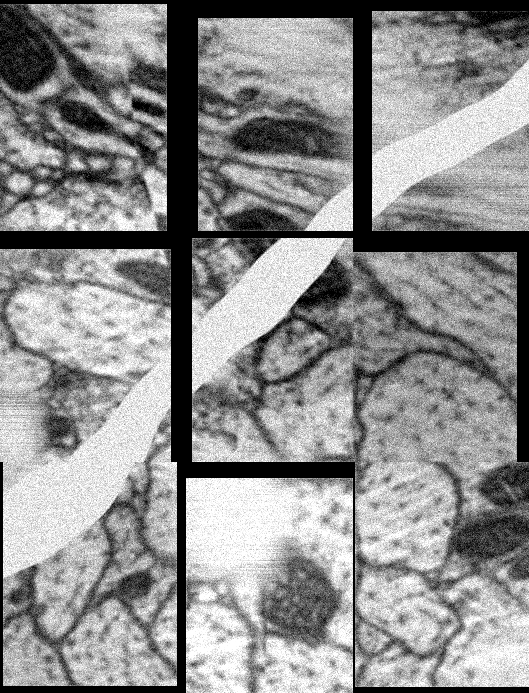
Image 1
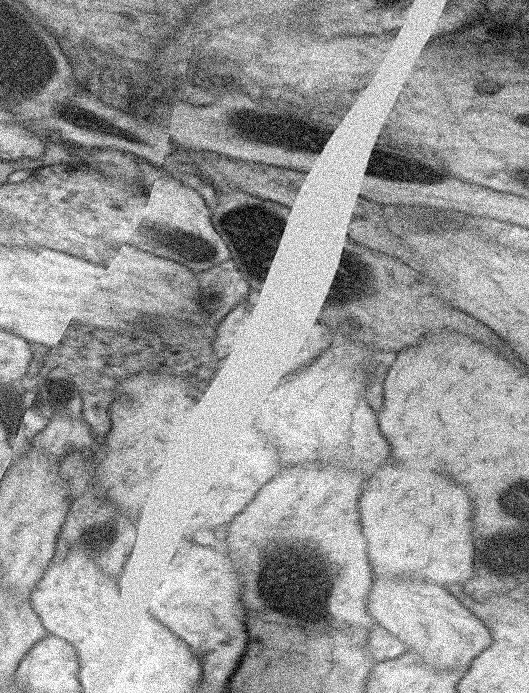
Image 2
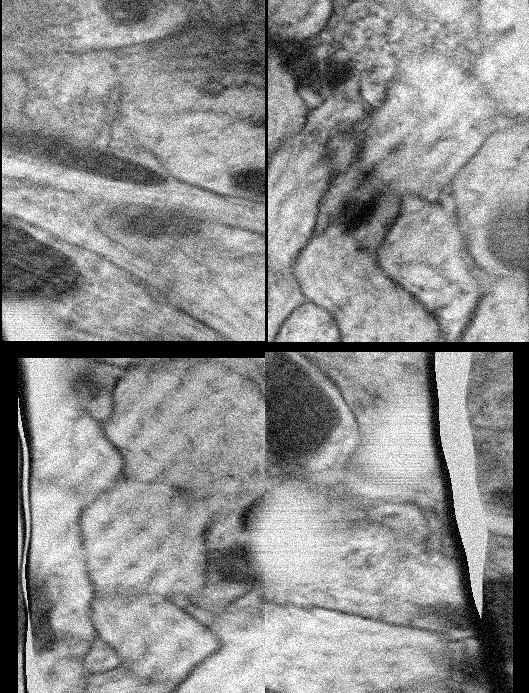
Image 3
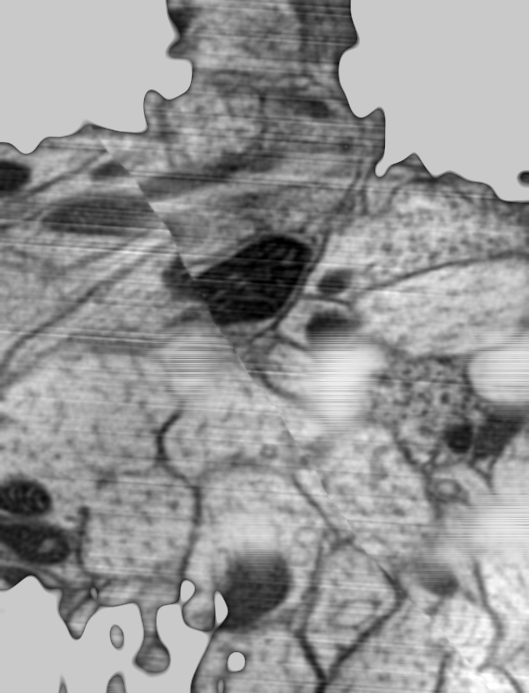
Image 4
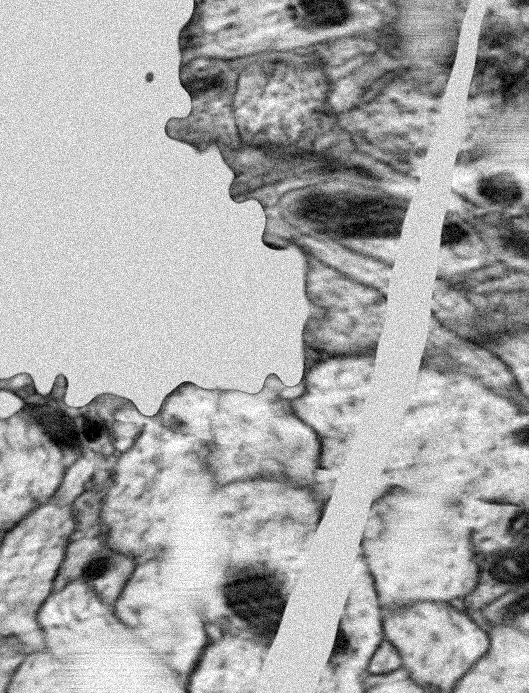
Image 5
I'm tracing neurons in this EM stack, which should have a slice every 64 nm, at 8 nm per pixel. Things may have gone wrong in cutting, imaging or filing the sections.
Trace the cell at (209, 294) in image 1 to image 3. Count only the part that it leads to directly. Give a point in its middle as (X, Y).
(316, 656)

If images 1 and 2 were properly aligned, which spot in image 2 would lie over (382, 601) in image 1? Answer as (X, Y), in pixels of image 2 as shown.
(397, 604)

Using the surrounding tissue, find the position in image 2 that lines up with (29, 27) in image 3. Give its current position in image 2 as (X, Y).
(266, 13)

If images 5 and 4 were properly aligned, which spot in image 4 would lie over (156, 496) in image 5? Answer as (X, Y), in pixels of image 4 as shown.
(378, 512)

